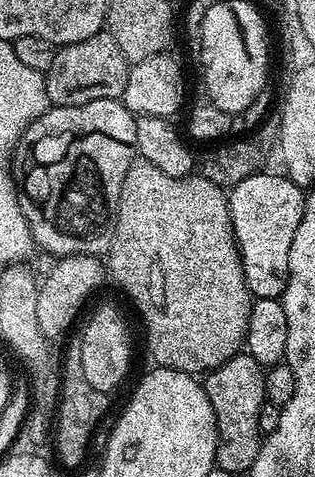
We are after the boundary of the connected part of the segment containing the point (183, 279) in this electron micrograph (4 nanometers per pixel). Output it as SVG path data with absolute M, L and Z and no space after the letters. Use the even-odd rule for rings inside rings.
M134 160L123 180L115 236L107 255L107 270L112 281L114 278L137 305L145 321L149 354L158 367L204 376L242 353L255 299L243 276L226 191L211 184L211 180L200 176L167 176L167 172L155 168L155 164Z

